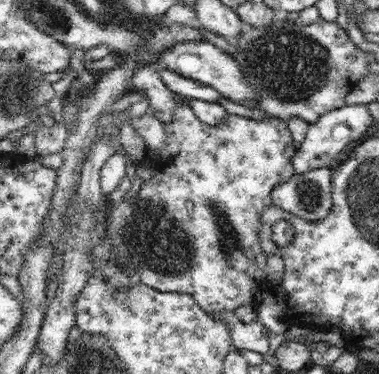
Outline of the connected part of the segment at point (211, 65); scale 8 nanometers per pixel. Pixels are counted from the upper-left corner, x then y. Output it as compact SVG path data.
M203 40L179 43L171 49L160 53L158 60L168 71L176 72L180 76L202 82L210 85L214 90L221 93L221 96L229 97L232 102L243 103L251 108L255 103L255 94L251 90L247 81L243 79L243 73L239 65L235 62L234 57L219 47L204 42Z

